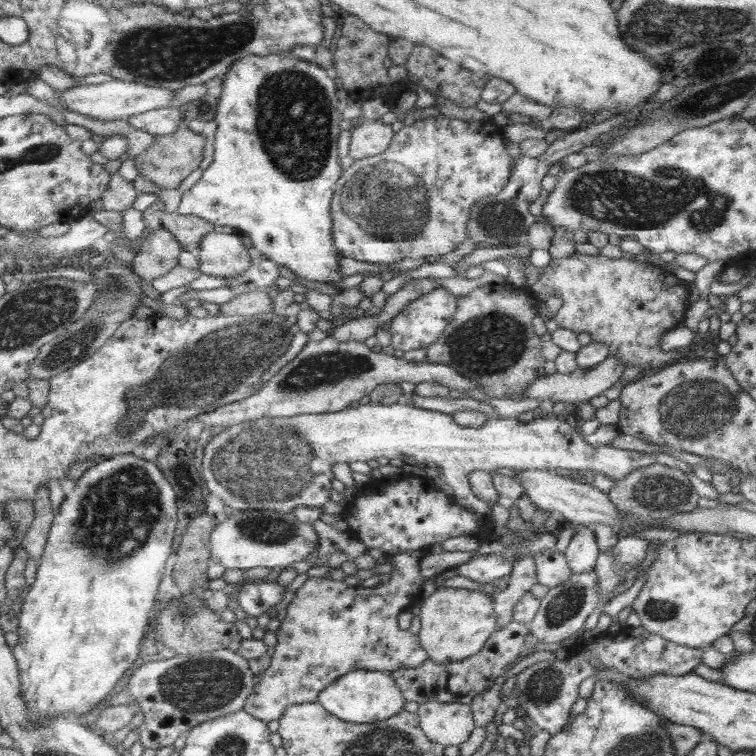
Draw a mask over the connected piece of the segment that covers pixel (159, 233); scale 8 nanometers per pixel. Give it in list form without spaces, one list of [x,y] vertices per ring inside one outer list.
[[[165,227],[158,228],[143,237],[140,251],[133,261],[134,272],[147,282],[166,276],[179,265],[179,256],[183,254],[183,250],[183,245],[169,229],[165,229]]]

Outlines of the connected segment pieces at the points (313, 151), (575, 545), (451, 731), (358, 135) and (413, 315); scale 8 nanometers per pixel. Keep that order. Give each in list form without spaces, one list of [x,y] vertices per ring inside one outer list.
[[[281,53],[281,54],[270,54],[270,55],[265,55],[265,56],[261,56],[261,55],[249,55],[249,56],[245,56],[245,58],[241,58],[241,59],[239,59],[239,60],[237,60],[237,62],[235,62],[235,63],[233,63],[233,66],[231,66],[231,69],[229,69],[229,72],[228,72],[228,73],[227,73],[227,74],[226,74],[226,76],[225,76],[225,77],[224,77],[224,81],[223,81],[223,83],[222,83],[222,94],[221,94],[221,96],[220,96],[220,97],[219,97],[219,99],[220,99],[220,100],[219,100],[219,101],[218,101],[218,103],[217,103],[217,107],[216,107],[216,110],[217,110],[217,111],[216,111],[216,113],[215,113],[215,115],[214,115],[214,120],[215,120],[215,121],[216,121],[216,122],[217,122],[217,128],[216,128],[216,135],[215,135],[215,136],[216,136],[216,138],[215,138],[215,142],[214,142],[214,147],[215,147],[215,150],[214,150],[214,159],[213,159],[213,161],[212,161],[212,163],[211,163],[211,164],[210,164],[210,167],[208,167],[208,168],[207,168],[207,169],[206,169],[206,170],[205,170],[205,171],[204,171],[204,172],[203,172],[203,174],[202,174],[202,176],[201,176],[201,177],[200,177],[200,179],[199,179],[199,180],[198,180],[198,181],[197,181],[197,182],[196,182],[196,183],[195,183],[195,184],[194,184],[194,185],[193,185],[193,186],[191,186],[191,187],[190,187],[190,188],[189,188],[189,189],[187,189],[187,190],[184,190],[184,191],[183,191],[183,198],[182,198],[182,199],[181,199],[181,204],[179,204],[179,210],[177,210],[177,213],[178,213],[178,214],[183,214],[183,215],[185,215],[185,216],[195,216],[195,217],[201,217],[201,218],[204,218],[204,219],[205,219],[205,220],[209,220],[209,222],[212,222],[212,223],[213,223],[213,224],[214,224],[214,225],[215,225],[215,226],[216,226],[216,227],[217,227],[217,228],[218,228],[218,229],[219,229],[219,228],[220,228],[220,227],[222,227],[222,226],[230,226],[230,227],[232,227],[232,228],[233,228],[233,229],[235,229],[235,230],[236,230],[236,231],[239,231],[239,232],[244,232],[244,234],[245,234],[245,235],[249,235],[249,236],[250,236],[250,240],[251,240],[251,241],[252,241],[252,242],[253,242],[253,245],[254,245],[254,246],[255,246],[255,248],[257,248],[257,250],[260,250],[260,251],[261,251],[261,252],[262,252],[262,254],[263,254],[263,255],[265,255],[265,256],[266,256],[266,257],[267,257],[267,258],[268,258],[268,259],[270,259],[270,260],[271,260],[271,261],[273,261],[273,262],[275,262],[275,264],[277,264],[277,265],[279,265],[279,266],[283,266],[283,267],[286,267],[286,268],[287,268],[287,269],[289,269],[289,270],[291,270],[291,271],[292,271],[292,272],[293,272],[293,273],[295,273],[295,275],[297,275],[297,276],[299,276],[299,277],[302,277],[302,278],[305,278],[305,280],[310,280],[310,281],[315,281],[315,282],[326,282],[326,283],[328,283],[328,284],[331,284],[331,285],[332,285],[332,286],[333,286],[333,287],[335,287],[335,288],[337,288],[337,290],[339,290],[339,291],[341,291],[341,290],[343,290],[343,289],[341,289],[341,288],[338,288],[338,287],[337,287],[337,286],[336,286],[336,283],[337,283],[337,282],[339,282],[339,281],[340,281],[340,280],[341,280],[341,278],[345,278],[345,277],[341,277],[341,276],[339,276],[339,274],[343,274],[343,272],[342,272],[342,270],[341,270],[341,268],[340,268],[340,266],[339,266],[339,260],[337,260],[337,254],[339,254],[339,250],[337,250],[337,246],[336,246],[336,242],[335,242],[335,241],[334,241],[334,240],[333,240],[333,214],[332,214],[332,206],[331,206],[331,205],[332,205],[332,201],[333,201],[333,198],[334,198],[334,193],[335,193],[335,192],[336,192],[336,190],[335,190],[335,187],[336,187],[336,185],[337,185],[337,184],[338,184],[338,183],[339,183],[339,181],[340,181],[340,178],[341,178],[341,176],[342,176],[342,173],[343,173],[343,172],[344,172],[344,171],[343,171],[343,168],[341,168],[341,164],[339,164],[339,162],[340,162],[340,158],[339,158],[339,152],[337,152],[337,144],[339,144],[339,134],[341,134],[341,128],[339,128],[339,124],[341,124],[341,121],[342,121],[342,117],[341,117],[341,115],[342,115],[342,114],[341,114],[341,112],[339,112],[339,108],[337,108],[337,104],[339,104],[339,98],[337,98],[337,90],[338,90],[338,88],[337,88],[337,84],[335,84],[335,81],[336,81],[336,80],[337,80],[337,79],[336,79],[336,77],[335,77],[335,76],[334,76],[334,74],[333,74],[333,73],[332,73],[332,71],[330,71],[330,70],[327,70],[327,69],[325,69],[325,68],[322,68],[322,67],[321,67],[321,66],[319,66],[319,64],[316,64],[316,63],[314,63],[314,62],[309,62],[309,61],[306,61],[306,60],[303,60],[303,59],[301,59],[301,58],[299,58],[299,57],[296,57],[296,56],[295,56],[295,55],[291,55],[291,54],[289,54],[289,53]]]
[[[571,525],[573,525],[573,535],[564,550],[569,568],[571,572],[577,573],[591,571],[598,554],[595,535],[586,525]]]
[[[432,700],[420,704],[417,713],[427,737],[445,747],[464,744],[476,727],[470,704]]]
[[[379,120],[362,121],[352,130],[349,156],[354,160],[362,160],[381,155],[391,147],[395,135],[391,124],[383,124]]]
[[[439,287],[397,310],[389,329],[392,335],[392,348],[402,351],[427,349],[428,346],[436,343],[455,317],[457,304],[458,298],[453,296],[447,288]]]

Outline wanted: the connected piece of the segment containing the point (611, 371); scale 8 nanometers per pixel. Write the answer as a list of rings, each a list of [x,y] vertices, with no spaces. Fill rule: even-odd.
[[[605,357],[593,368],[577,367],[575,370],[565,374],[557,371],[552,374],[545,373],[545,375],[541,375],[541,378],[533,381],[533,383],[529,383],[524,399],[529,398],[537,401],[548,400],[552,403],[563,402],[569,408],[575,402],[588,401],[593,396],[600,396],[603,390],[607,390],[609,386],[617,382],[624,368],[625,366],[621,362],[617,362],[615,358]]]

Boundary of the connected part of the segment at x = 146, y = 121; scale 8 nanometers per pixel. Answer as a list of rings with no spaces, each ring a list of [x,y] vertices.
[[[167,108],[142,112],[131,116],[127,121],[134,128],[143,130],[153,136],[173,135],[186,118],[182,109]]]

